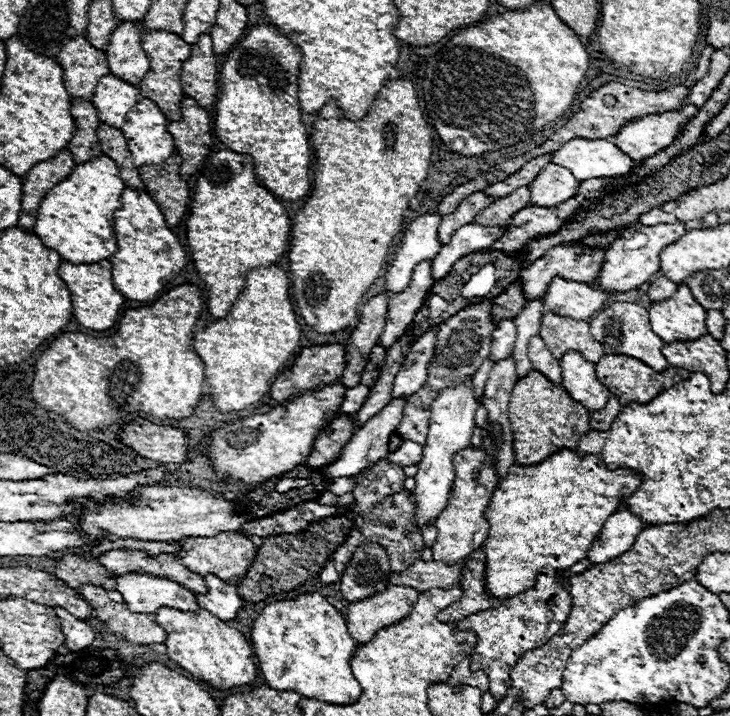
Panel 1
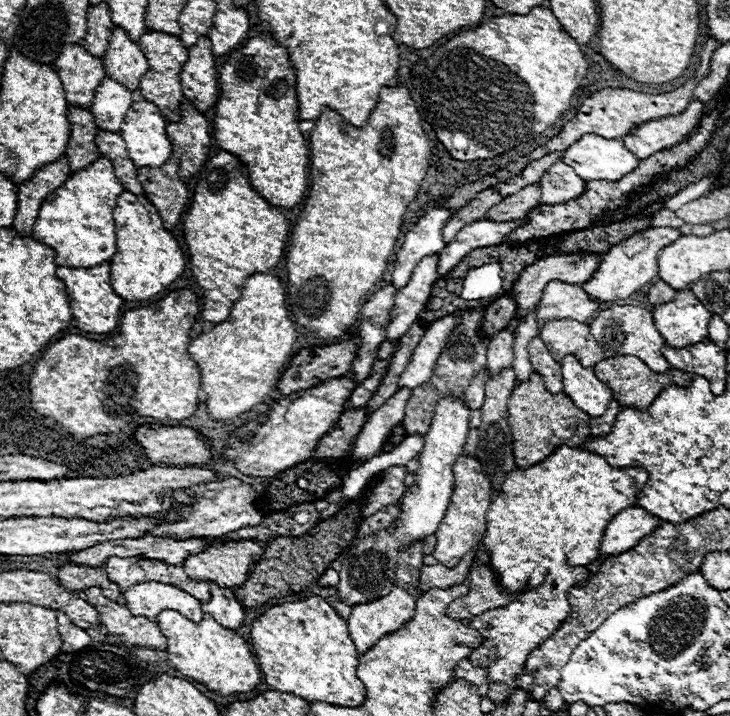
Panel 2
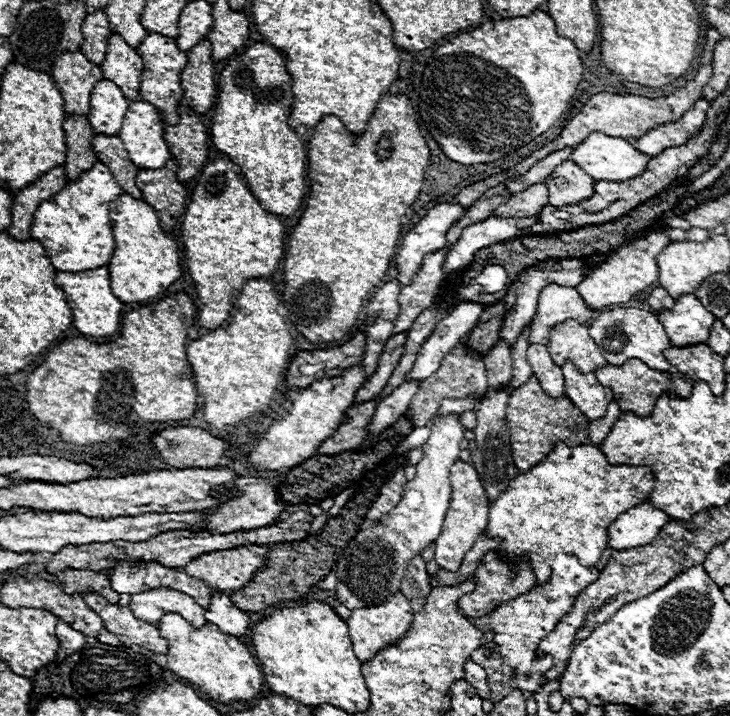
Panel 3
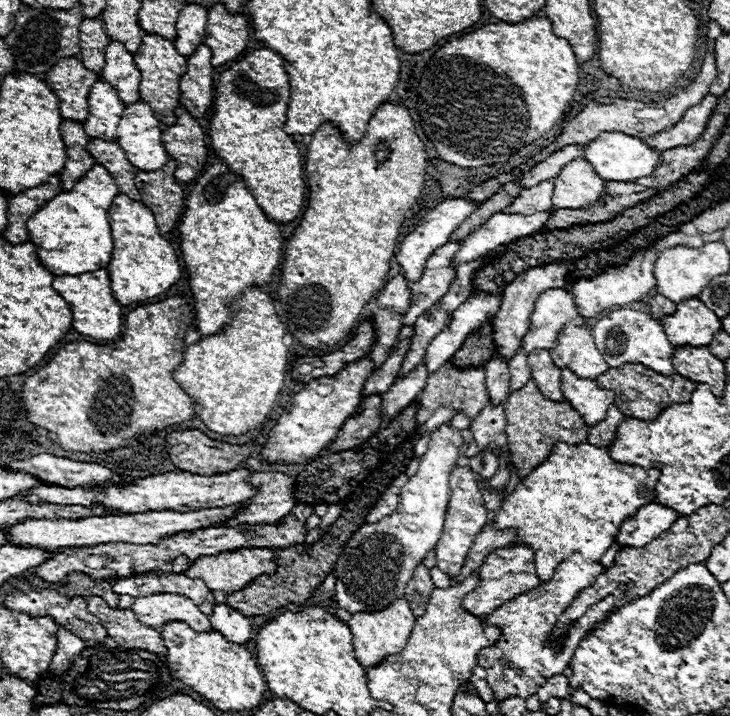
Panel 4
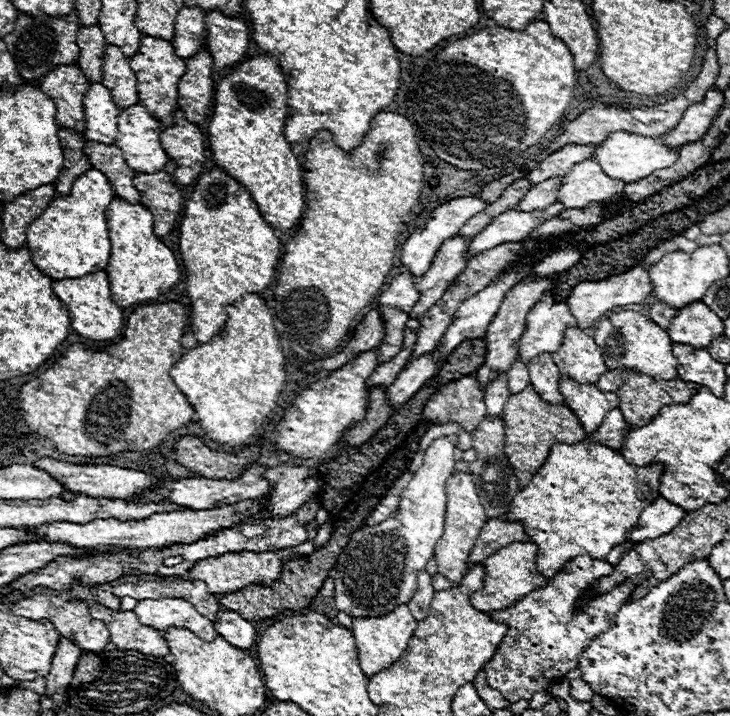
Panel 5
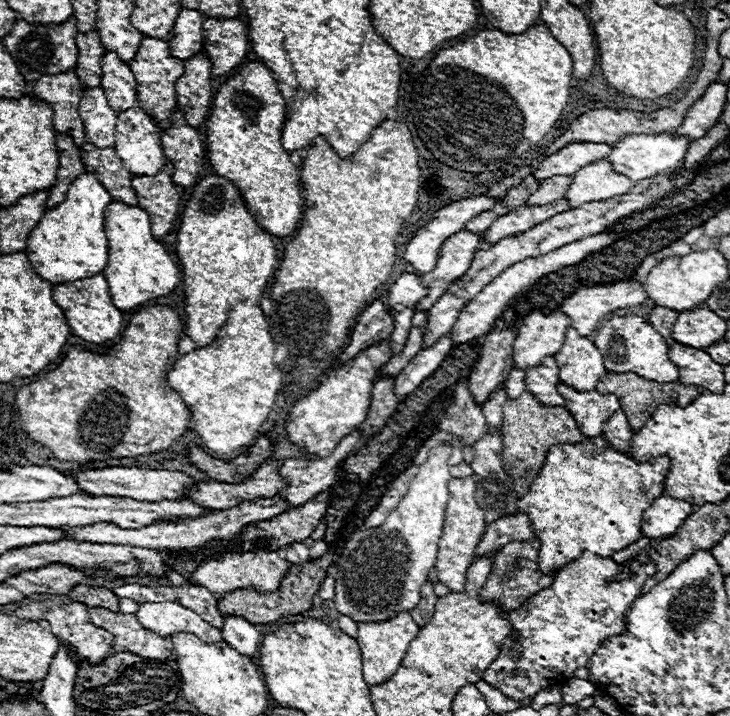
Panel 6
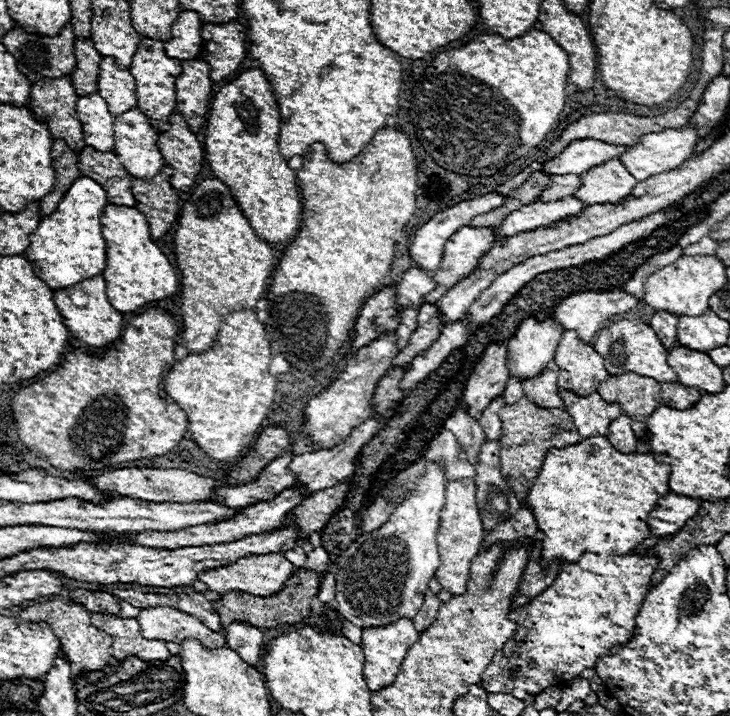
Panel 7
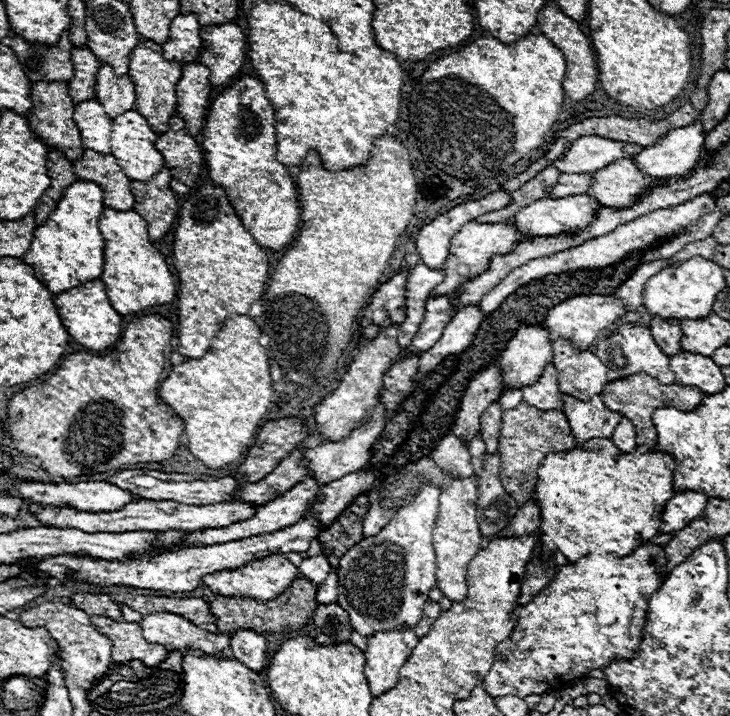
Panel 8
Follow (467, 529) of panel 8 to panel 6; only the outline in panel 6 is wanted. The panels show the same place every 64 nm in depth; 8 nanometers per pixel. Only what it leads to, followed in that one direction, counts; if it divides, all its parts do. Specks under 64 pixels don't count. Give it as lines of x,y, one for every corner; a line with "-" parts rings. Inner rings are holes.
472,476
466,478
452,478
448,480
448,504
444,512
444,528
442,528
442,538
438,544
438,556
436,556
436,570
438,570
438,580
444,582
452,592
462,592
466,584
466,570
474,562
474,550
476,544
480,542
486,520
484,512
476,502
474,496
476,484

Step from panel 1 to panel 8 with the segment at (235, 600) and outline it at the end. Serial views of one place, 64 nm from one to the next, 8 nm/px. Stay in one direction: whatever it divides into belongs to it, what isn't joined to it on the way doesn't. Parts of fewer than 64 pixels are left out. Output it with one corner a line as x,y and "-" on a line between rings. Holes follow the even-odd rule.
236,630
230,634
230,650
242,664
252,668
254,672
262,672
268,658
266,638
256,634
254,630

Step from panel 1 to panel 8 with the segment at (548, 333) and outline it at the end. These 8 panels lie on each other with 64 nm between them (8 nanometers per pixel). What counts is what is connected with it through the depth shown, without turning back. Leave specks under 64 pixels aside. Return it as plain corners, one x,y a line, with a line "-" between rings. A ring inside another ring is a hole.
562,338
552,344
552,350
560,392
578,400
590,400
594,394
602,392
602,386
608,382
606,366
592,350
576,350
570,340

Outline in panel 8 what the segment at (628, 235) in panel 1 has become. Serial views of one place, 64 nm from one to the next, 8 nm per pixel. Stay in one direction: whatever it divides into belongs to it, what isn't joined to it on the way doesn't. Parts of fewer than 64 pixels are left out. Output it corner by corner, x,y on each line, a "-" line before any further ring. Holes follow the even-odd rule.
574,296
570,300
564,300
562,304
554,306
548,316
544,326
548,326
552,340
558,338
570,338
574,342
576,348
580,350
588,350
590,346
594,346
598,334
612,326
622,314
626,312
626,306
620,298
616,296

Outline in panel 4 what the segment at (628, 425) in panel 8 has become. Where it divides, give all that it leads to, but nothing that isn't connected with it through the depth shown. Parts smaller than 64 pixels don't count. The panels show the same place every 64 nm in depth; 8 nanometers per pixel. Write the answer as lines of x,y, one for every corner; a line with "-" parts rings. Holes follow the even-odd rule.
612,404
612,406
608,408
606,418
604,418
602,422
590,426
590,430
588,430
588,442
594,444
594,446
608,446
608,444
612,442
614,434
616,434
618,424
620,424
622,420
624,420
624,414

